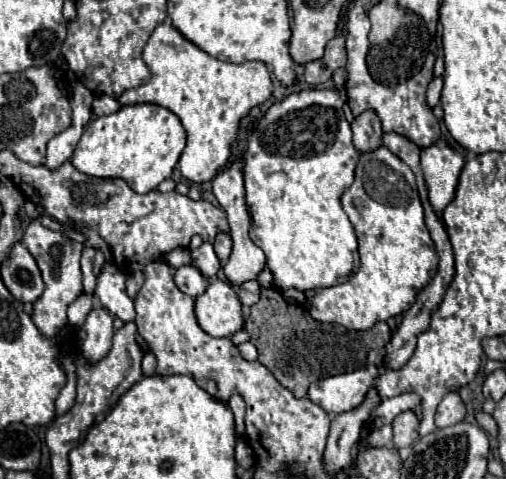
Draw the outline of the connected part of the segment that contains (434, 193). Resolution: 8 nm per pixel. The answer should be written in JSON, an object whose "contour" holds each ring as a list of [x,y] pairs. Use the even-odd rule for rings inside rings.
{"contour":[[[436,142],[430,148],[422,150],[422,172],[428,188],[428,198],[440,222],[442,210],[454,200],[454,190],[458,186],[462,166],[462,154],[452,150],[446,142]]]}

